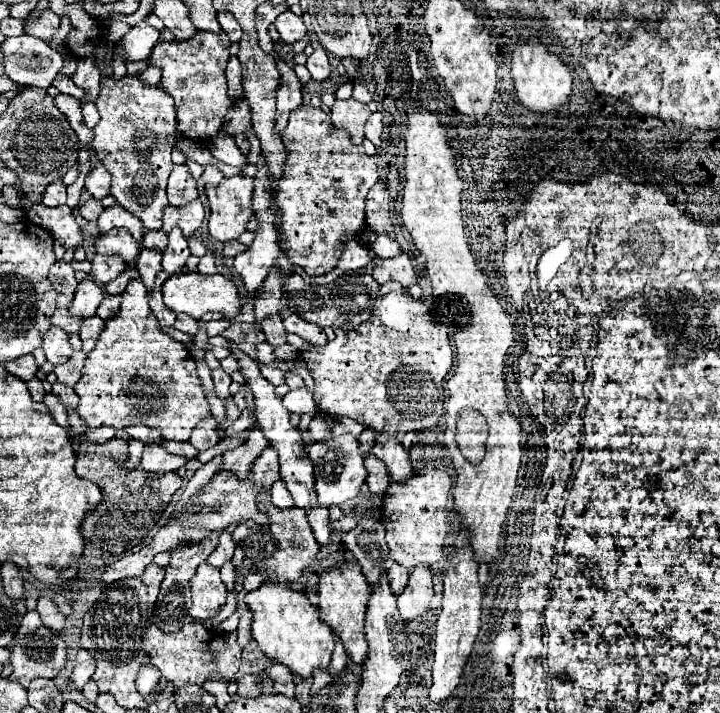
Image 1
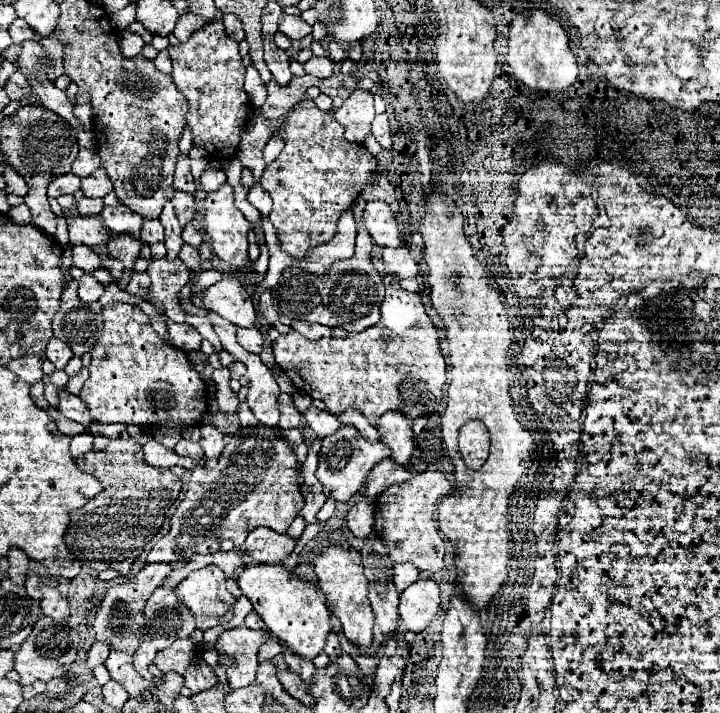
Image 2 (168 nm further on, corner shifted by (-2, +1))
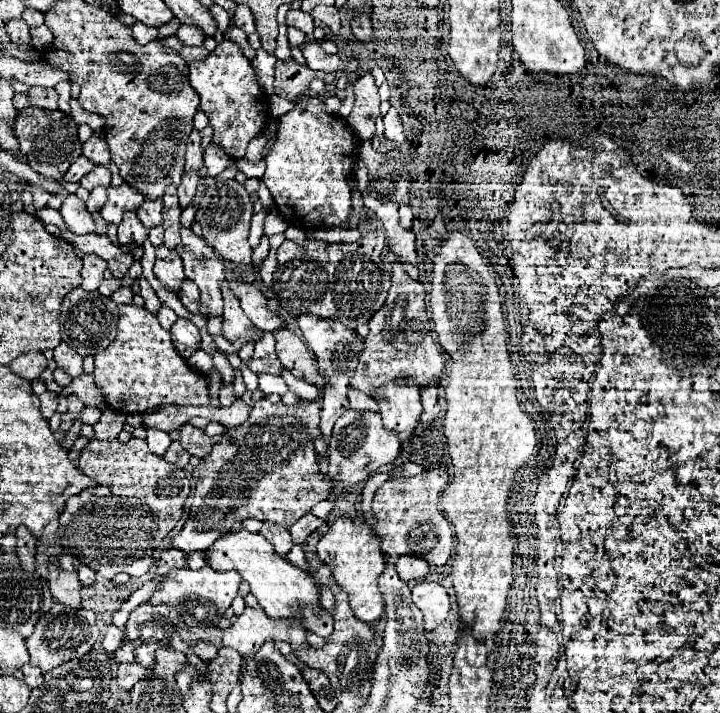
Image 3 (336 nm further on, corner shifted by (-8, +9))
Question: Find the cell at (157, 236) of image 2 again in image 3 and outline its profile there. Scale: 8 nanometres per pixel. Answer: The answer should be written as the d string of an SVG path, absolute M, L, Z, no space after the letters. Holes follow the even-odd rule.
M145 198L143 202L141 202L141 206L137 208L137 216L139 216L139 220L147 226L147 228L151 228L151 226L157 226L157 224L161 224L161 198L157 198L157 200L149 200L149 198Z

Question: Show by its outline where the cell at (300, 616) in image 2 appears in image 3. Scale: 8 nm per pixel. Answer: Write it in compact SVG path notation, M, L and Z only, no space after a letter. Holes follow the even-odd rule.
M245 528L237 532L229 532L221 536L207 552L205 552L207 564L213 570L237 570L241 578L251 586L251 594L257 598L261 608L267 612L267 616L273 618L289 618L293 616L299 620L299 608L311 606L313 610L319 610L319 588L311 574L303 572L301 568L287 562L283 556L279 556L273 546L261 536L253 534Z

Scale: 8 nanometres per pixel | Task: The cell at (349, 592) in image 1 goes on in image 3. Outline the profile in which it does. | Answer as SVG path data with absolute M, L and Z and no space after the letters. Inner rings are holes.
M337 518L329 526L327 534L319 540L317 556L331 568L337 584L347 592L355 616L363 622L379 620L383 614L383 596L379 592L377 578L385 570L385 554L381 550L381 538L377 532L365 522L355 524L351 518Z

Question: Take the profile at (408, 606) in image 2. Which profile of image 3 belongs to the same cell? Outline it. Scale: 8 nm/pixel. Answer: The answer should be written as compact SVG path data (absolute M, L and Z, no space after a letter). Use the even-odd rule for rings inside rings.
M419 582L413 586L413 602L423 612L425 630L435 630L449 614L449 596L437 582Z

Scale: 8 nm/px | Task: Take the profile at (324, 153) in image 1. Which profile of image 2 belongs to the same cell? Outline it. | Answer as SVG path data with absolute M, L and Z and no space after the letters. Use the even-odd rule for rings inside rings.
M303 100L295 104L295 108L285 118L283 138L285 148L281 156L263 172L263 188L267 188L273 198L273 212L269 214L269 220L277 230L281 250L297 260L307 260L311 248L321 246L335 236L339 216L353 206L357 196L375 176L377 160L363 144L347 142L343 138L343 126L329 112L319 110L313 100Z

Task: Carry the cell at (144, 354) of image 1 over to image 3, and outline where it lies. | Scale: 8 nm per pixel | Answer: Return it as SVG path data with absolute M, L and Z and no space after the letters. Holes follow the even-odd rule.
M135 304L119 306L117 328L117 340L95 356L93 372L95 384L103 390L103 396L113 410L127 414L143 414L161 404L209 404L207 378L199 372L193 372L187 362L177 356L177 350L171 342L171 334L161 328L153 314Z

